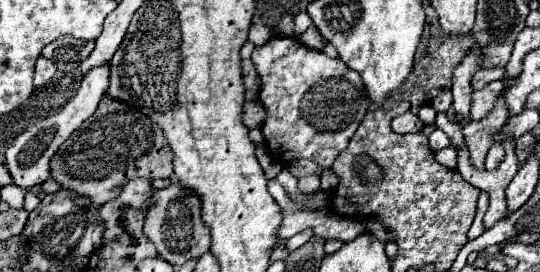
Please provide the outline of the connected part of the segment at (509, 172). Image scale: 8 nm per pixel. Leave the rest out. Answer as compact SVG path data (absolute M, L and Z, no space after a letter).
M510 138L510 140L502 142L502 146L506 150L506 158L498 166L498 170L464 174L464 168L458 168L458 172L462 174L462 178L466 182L484 190L490 198L490 206L488 206L488 212L484 216L484 228L492 228L498 220L502 220L506 216L506 212L508 212L506 210L506 186L512 182L512 178L518 172L518 160L514 154L514 140Z

